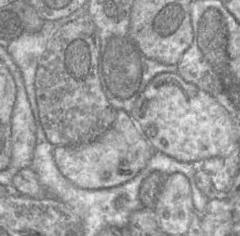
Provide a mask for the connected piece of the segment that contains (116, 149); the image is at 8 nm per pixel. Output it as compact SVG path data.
M118 110L114 124L102 136L86 144L56 147L53 156L62 175L71 183L82 189L100 190L130 181L146 166L155 152L131 113Z

